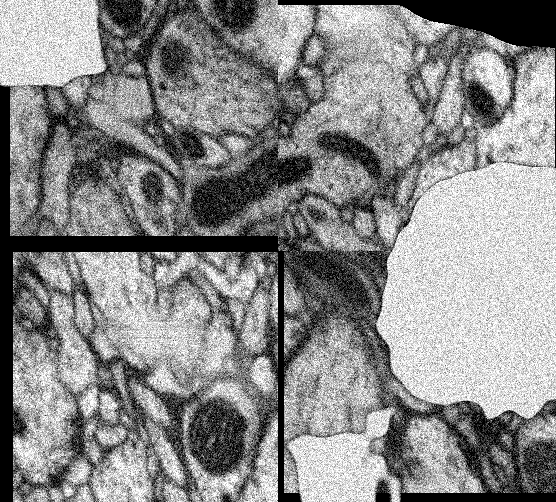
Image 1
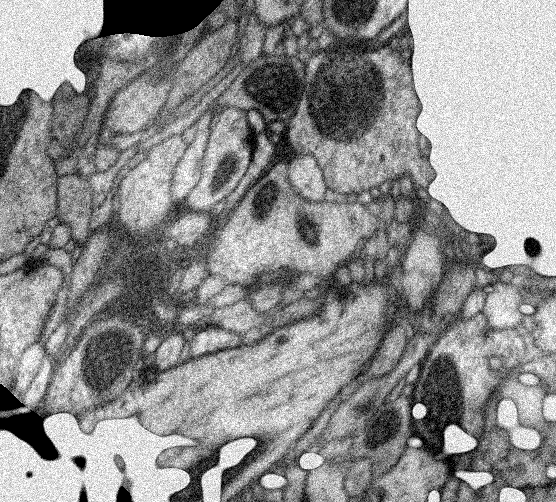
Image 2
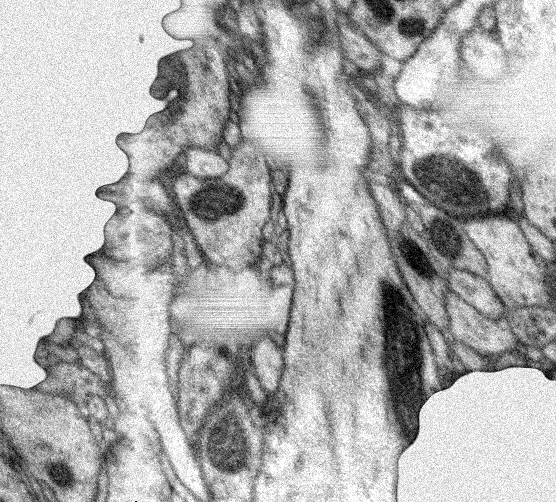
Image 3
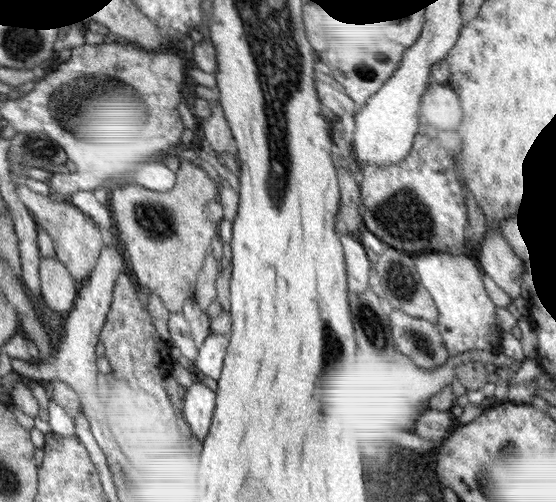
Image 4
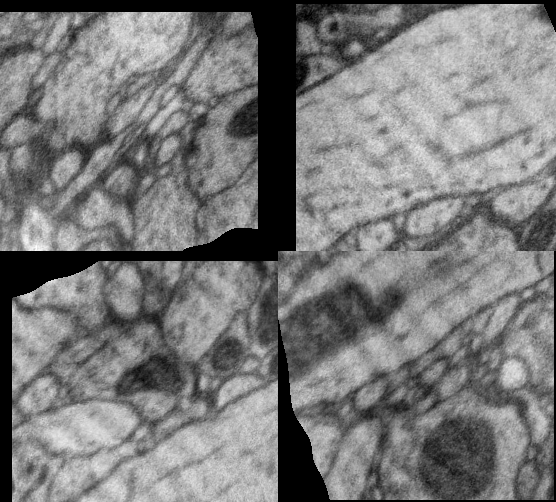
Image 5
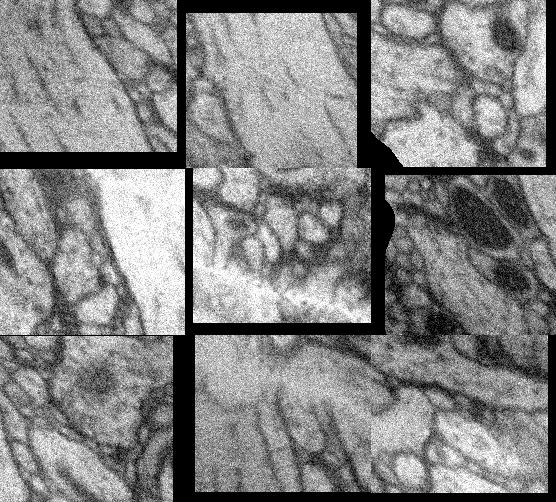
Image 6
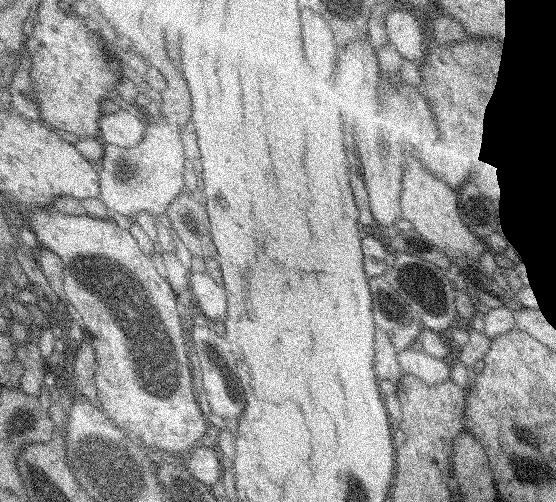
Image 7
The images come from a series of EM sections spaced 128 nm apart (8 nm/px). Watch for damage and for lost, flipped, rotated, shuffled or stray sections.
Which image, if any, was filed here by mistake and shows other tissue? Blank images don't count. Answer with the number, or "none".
none

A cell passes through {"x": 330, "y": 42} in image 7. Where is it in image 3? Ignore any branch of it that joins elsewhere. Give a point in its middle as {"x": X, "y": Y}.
{"x": 359, "y": 52}

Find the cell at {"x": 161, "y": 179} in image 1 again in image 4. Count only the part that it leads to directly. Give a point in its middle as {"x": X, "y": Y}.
{"x": 75, "y": 240}

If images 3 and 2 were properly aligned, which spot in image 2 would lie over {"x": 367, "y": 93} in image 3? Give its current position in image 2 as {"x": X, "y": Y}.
{"x": 466, "y": 277}

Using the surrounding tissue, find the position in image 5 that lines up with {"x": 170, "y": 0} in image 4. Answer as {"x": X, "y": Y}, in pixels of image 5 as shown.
{"x": 325, "y": 435}

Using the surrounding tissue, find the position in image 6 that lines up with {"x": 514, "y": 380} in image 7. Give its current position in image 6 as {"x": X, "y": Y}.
{"x": 5, "y": 319}

